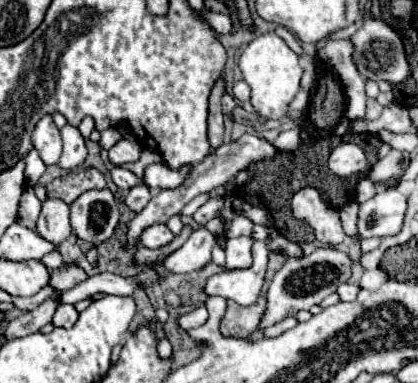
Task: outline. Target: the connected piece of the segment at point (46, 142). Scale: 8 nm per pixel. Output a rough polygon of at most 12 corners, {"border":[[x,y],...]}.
{"border":[[44,115],[32,135],[34,149],[46,165],[62,153],[60,131]]}

